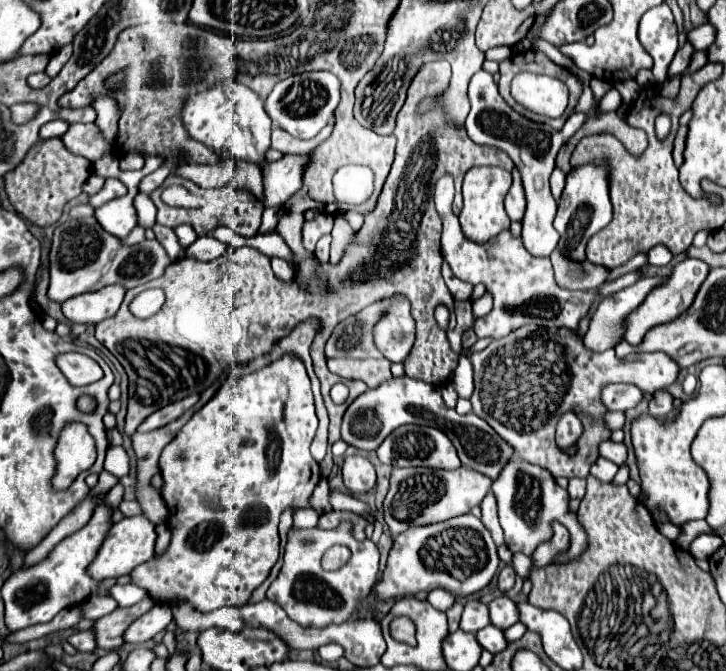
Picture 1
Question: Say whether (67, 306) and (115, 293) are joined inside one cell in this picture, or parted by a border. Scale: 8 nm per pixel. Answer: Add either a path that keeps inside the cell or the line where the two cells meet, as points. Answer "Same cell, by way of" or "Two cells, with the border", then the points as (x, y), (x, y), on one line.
Same cell, by way of (92, 311)

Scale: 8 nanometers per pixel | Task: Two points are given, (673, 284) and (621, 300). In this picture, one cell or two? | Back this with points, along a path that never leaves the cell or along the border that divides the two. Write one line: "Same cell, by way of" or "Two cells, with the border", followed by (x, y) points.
Two cells, with the border (620, 340), (621, 334), (623, 334), (625, 329), (625, 318), (644, 301), (654, 287), (661, 285), (663, 278)

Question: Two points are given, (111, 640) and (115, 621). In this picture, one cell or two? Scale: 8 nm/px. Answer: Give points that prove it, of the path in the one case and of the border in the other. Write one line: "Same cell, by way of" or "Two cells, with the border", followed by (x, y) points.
Same cell, by way of (104, 641)

